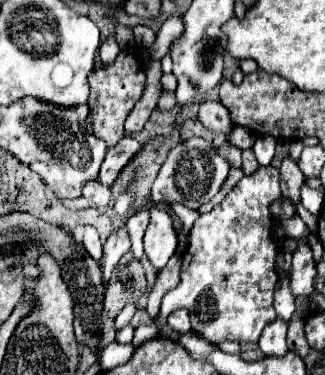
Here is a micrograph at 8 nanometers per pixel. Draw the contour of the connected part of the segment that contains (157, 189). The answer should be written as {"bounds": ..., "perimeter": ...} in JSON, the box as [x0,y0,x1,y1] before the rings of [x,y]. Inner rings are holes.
{"bounds":[152,137,230,207],"perimeter":[[[192,137],[188,141],[180,141],[176,147],[170,149],[152,185],[152,199],[156,205],[182,203],[186,207],[200,207],[220,191],[222,183],[228,179],[228,171],[230,163],[206,139]]]}

